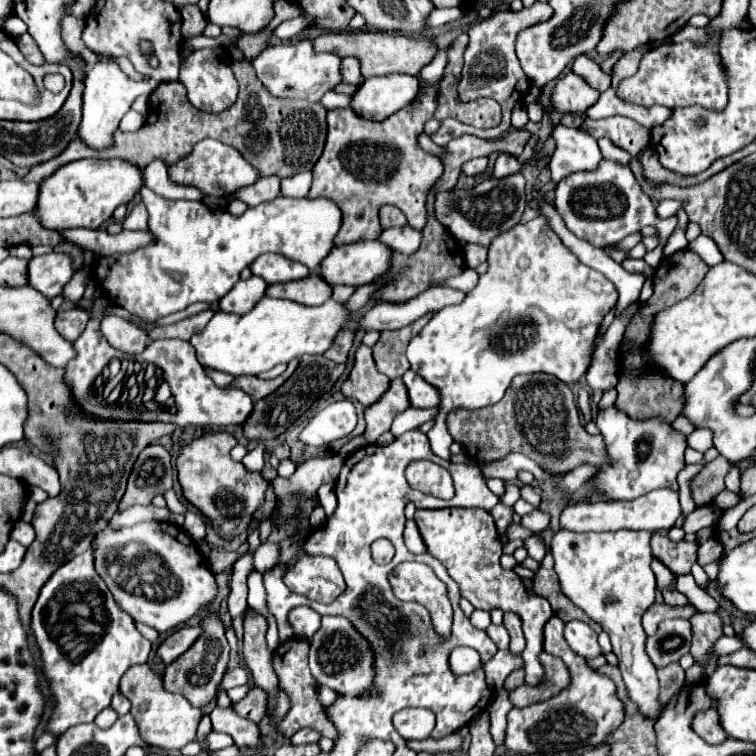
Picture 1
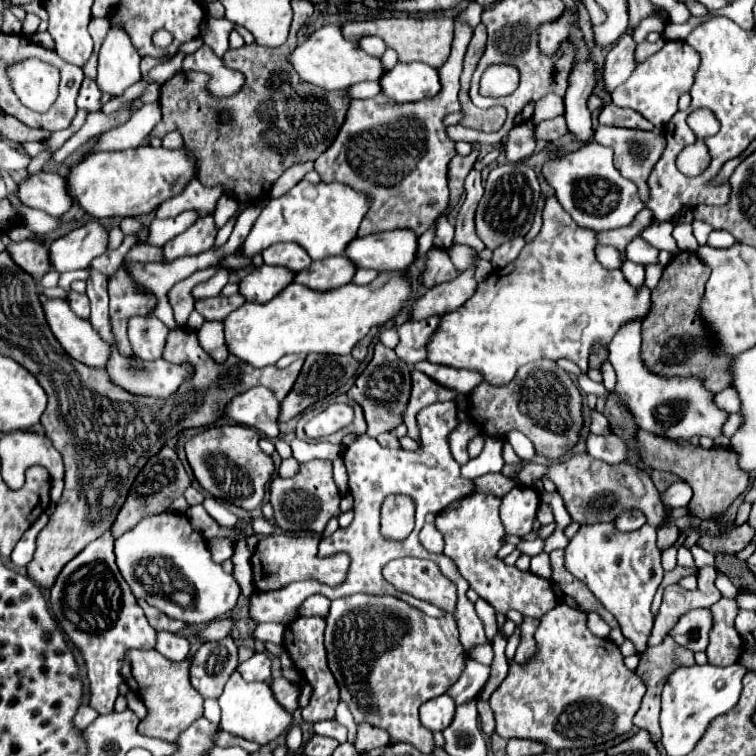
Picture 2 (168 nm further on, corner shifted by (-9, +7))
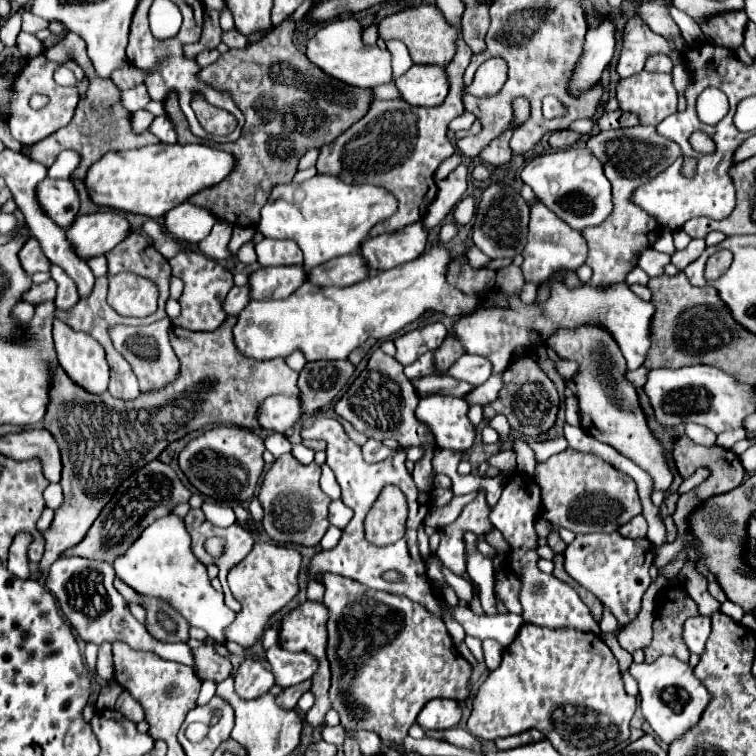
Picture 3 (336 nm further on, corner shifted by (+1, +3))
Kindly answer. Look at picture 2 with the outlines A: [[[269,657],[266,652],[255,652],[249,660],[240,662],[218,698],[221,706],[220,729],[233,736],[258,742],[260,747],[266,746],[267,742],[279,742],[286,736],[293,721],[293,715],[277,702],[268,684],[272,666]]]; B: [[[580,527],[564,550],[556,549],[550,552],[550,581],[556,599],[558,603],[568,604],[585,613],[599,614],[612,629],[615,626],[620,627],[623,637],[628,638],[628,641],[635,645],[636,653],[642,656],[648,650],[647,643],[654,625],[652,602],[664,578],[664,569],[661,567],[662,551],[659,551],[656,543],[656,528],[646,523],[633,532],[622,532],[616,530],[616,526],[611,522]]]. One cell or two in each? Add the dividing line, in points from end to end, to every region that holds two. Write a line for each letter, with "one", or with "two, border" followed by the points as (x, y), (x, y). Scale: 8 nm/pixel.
A: two, border (235, 671), (246, 681), (267, 682)
B: two, border (564, 550), (564, 566), (582, 581), (600, 601), (614, 617), (616, 625)

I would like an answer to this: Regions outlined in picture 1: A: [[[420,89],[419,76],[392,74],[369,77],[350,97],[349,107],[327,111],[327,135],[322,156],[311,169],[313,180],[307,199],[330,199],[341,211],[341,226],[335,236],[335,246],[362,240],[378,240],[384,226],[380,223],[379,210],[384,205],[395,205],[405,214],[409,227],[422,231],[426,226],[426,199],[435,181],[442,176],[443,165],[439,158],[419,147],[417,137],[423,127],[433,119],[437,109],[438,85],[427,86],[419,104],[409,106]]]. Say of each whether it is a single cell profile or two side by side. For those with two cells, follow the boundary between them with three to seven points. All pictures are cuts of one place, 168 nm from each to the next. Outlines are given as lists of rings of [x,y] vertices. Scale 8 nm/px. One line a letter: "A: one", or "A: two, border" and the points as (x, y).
A: two, border (408, 106), (400, 108), (382, 120), (369, 120), (348, 107)

